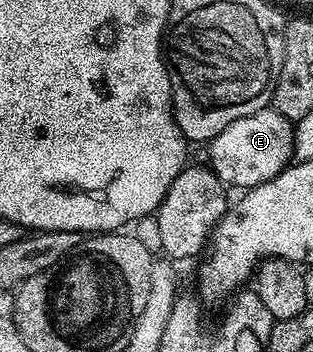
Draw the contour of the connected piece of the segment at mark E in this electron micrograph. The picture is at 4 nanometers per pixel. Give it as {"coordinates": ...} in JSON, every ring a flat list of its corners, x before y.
{"coordinates":[[267,107,252,115,244,115,244,119,236,119,236,123,228,123,220,135,209,142,209,168,221,179,223,185,245,191,265,181,271,181,277,173,281,173,287,165,295,160,294,135,295,122,289,121,278,109]]}

